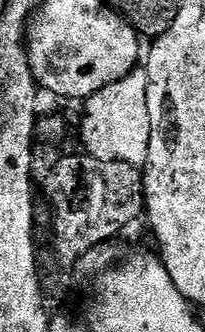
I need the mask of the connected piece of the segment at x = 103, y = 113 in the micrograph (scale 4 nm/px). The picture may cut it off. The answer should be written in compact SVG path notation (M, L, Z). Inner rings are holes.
M134 69L92 93L87 97L85 107L83 144L92 157L109 160L146 157L151 123L147 109L147 75L142 69Z

